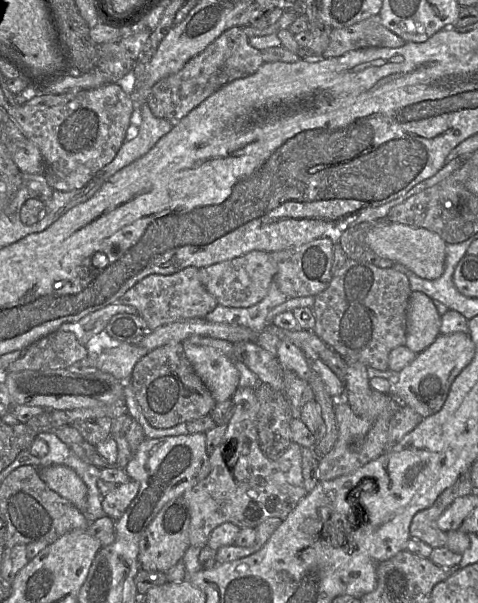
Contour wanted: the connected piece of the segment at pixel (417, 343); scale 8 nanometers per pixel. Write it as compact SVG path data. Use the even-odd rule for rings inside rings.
M412 291L407 310L405 346L419 354L440 335L440 325L441 315L433 300L421 291Z

